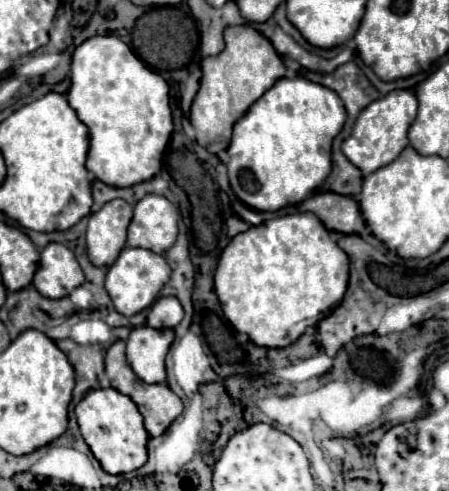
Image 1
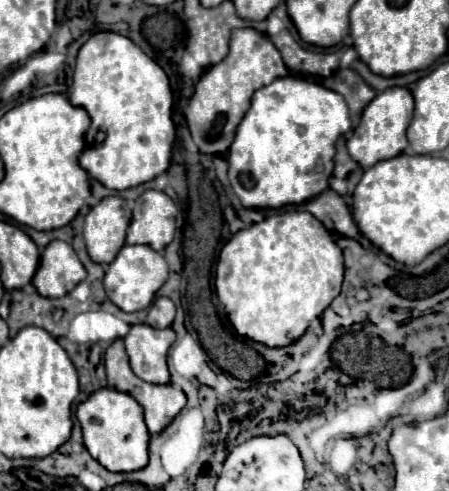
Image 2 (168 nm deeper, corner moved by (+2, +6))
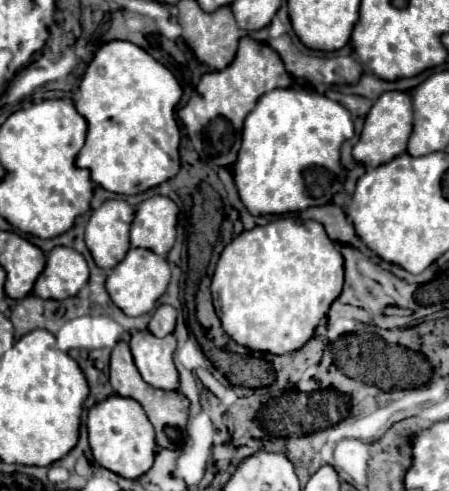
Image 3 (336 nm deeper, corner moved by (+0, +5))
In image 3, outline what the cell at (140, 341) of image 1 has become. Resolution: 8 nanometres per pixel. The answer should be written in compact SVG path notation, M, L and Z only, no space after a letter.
M135 331L131 335L129 347L135 365L149 385L165 391L177 389L179 373L173 363L175 345L177 341L173 335L167 335L163 339L153 337L153 333L149 331Z

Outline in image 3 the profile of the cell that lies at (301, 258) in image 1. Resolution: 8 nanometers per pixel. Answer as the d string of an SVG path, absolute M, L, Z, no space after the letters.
M281 217L263 227L253 227L237 235L221 253L213 281L213 305L221 319L225 333L239 345L255 351L267 351L283 355L303 347L317 323L325 317L331 303L339 297L343 287L343 255L335 243L327 237L325 229L317 221L303 221L299 217Z

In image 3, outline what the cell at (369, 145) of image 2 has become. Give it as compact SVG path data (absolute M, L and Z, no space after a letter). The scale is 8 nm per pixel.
M387 91L375 101L371 111L367 113L361 137L353 147L353 157L363 165L371 165L371 167L383 165L385 161L391 161L393 157L405 153L411 129L413 129L413 105L409 93Z

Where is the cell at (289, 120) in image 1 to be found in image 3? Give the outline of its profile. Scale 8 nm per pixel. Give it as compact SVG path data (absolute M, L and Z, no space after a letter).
M301 86L273 89L269 93L263 93L255 109L245 119L241 149L233 165L235 187L247 211L251 215L281 215L331 203L333 195L343 189L343 183L339 179L339 149L341 143L349 137L353 137L353 121L351 113L341 103L321 93L301 89Z

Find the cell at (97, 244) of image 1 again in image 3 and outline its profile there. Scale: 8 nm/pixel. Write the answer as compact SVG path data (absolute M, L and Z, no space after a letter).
M109 199L93 211L85 227L85 243L101 269L115 267L129 249L133 207L121 199Z

